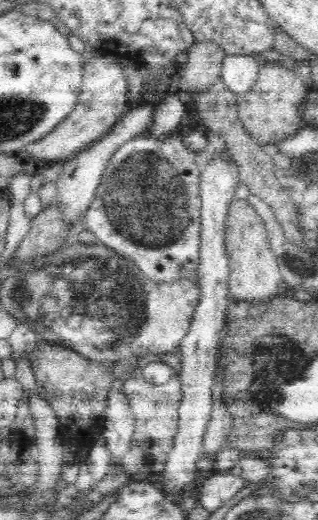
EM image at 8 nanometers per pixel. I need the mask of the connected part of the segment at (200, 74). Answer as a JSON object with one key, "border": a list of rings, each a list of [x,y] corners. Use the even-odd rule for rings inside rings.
{"border":[[[195,42],[186,50],[186,55],[188,62],[180,67],[179,91],[191,98],[207,90],[219,78],[227,53],[215,43]]]}

